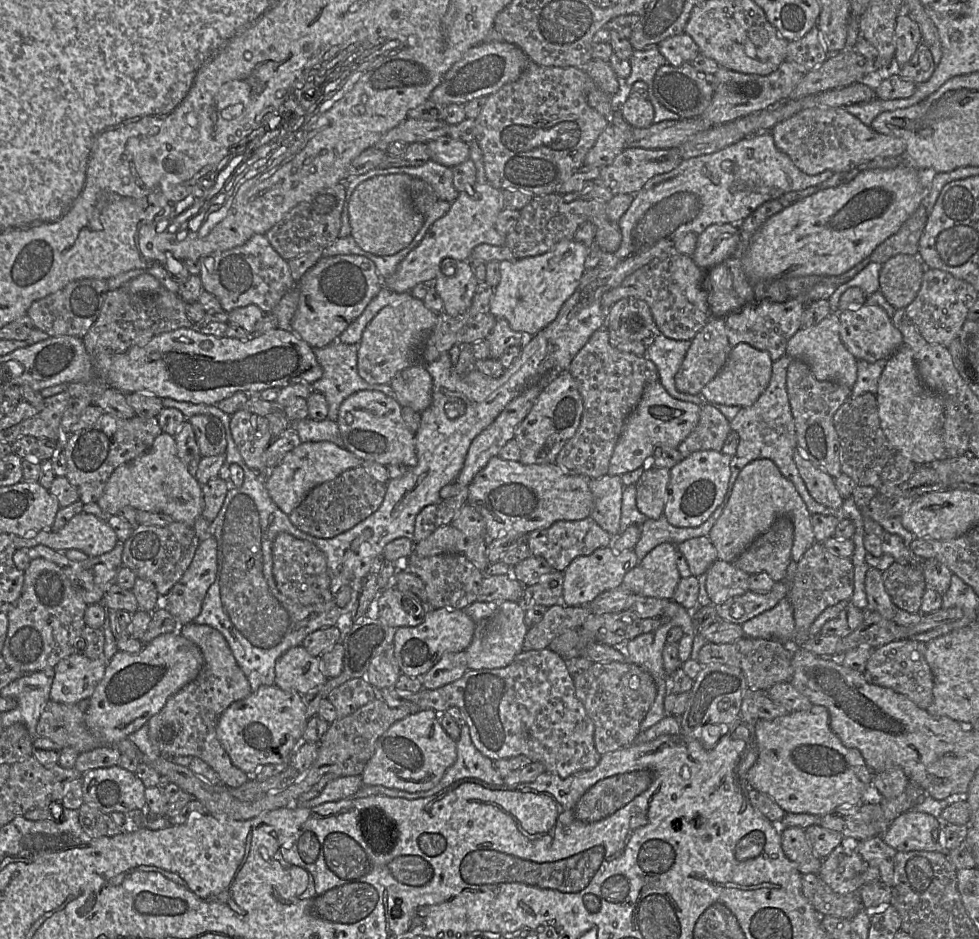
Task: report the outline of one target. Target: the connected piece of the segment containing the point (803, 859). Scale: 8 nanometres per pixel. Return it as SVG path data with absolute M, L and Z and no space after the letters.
M785 827L781 832L781 846L784 855L796 865L802 875L818 874L822 860L814 855L803 829Z

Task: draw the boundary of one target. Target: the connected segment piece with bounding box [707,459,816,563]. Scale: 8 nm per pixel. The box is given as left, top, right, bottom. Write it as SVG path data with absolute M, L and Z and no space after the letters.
M755 459L739 472L727 504L712 526L708 538L719 560L732 563L780 517L788 517L794 526L791 559L798 562L816 542L811 514L791 481L787 480L770 459Z

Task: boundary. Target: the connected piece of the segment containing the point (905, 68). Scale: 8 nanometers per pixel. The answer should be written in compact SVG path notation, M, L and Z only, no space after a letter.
M921 43L908 62L903 65L897 65L894 58L893 63L886 69L889 75L899 74L901 77L920 84L930 79L935 67L936 64L930 49L924 43Z

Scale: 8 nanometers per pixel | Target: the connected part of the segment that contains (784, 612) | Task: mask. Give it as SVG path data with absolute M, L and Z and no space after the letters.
M788 598L782 599L772 609L743 623L742 628L748 638L778 641L783 645L790 645L796 631L790 601Z

